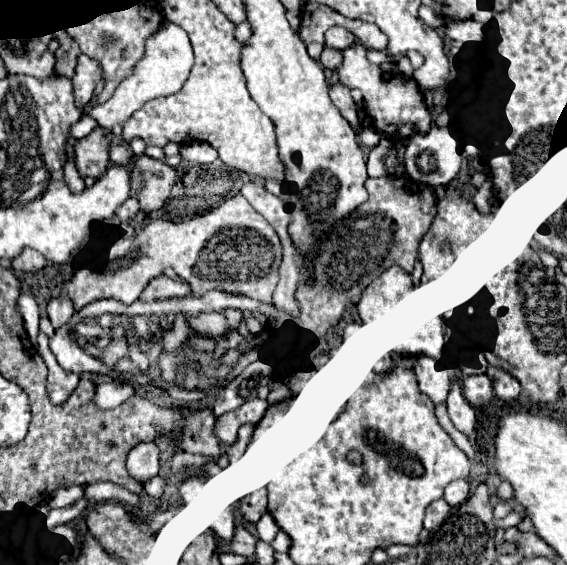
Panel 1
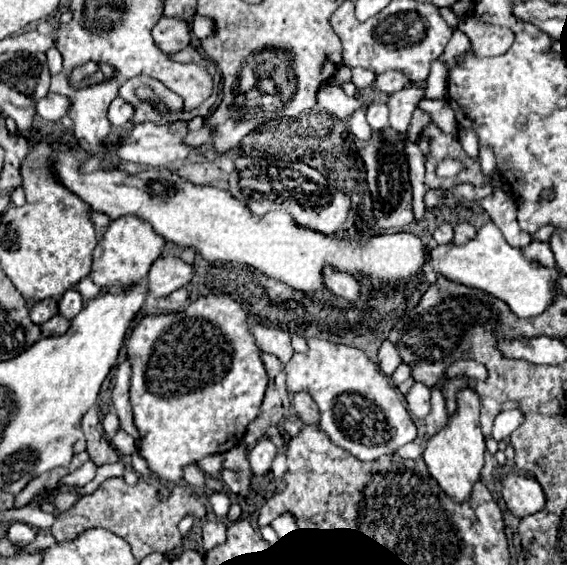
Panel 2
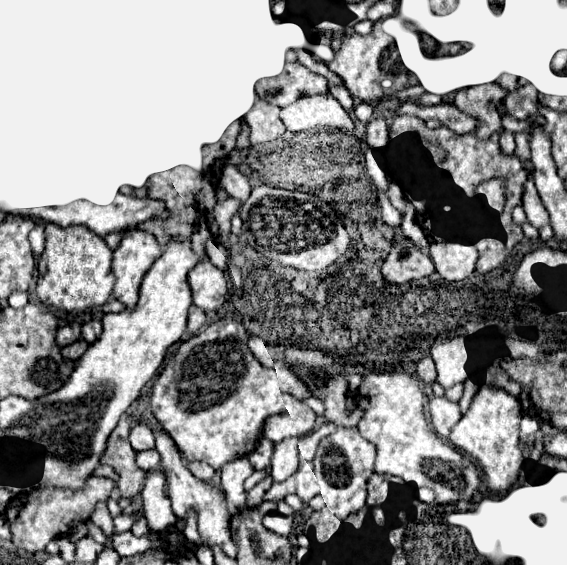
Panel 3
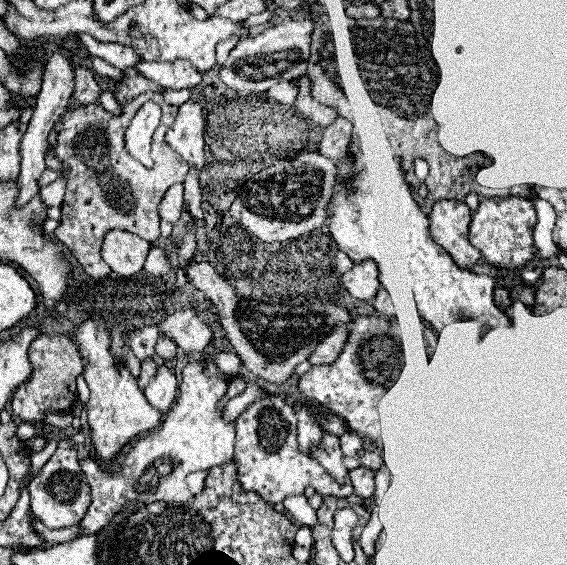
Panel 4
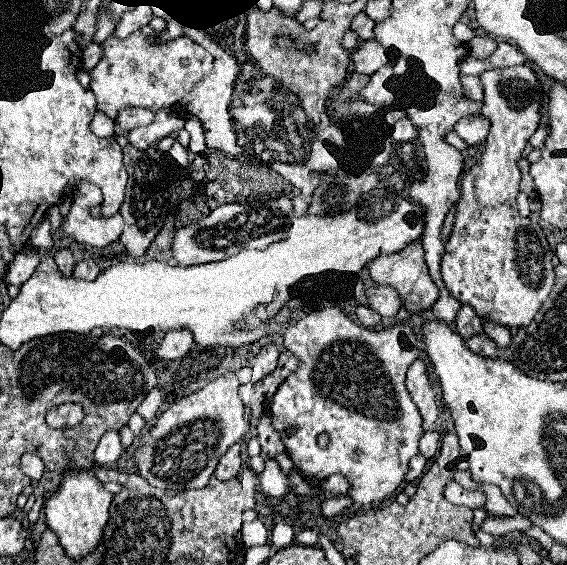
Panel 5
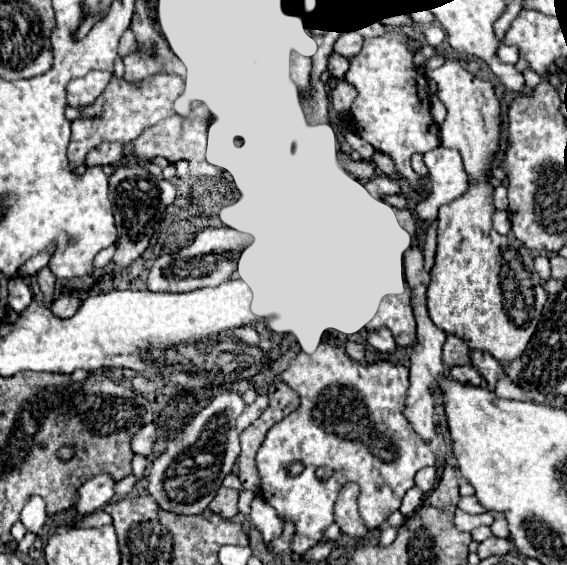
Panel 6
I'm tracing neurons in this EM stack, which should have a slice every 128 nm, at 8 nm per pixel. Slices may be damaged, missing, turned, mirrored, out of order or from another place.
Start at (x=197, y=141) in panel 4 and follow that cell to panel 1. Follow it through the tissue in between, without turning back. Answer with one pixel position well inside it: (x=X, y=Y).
(x=91, y=152)

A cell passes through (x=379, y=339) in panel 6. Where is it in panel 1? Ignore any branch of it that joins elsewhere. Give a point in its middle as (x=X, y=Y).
(x=434, y=381)

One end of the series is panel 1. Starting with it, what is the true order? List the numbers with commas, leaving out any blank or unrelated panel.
1, 6, 5, 2, 3, 4

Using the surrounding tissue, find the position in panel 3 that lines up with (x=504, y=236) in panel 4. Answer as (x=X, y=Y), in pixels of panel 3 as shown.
(x=81, y=272)

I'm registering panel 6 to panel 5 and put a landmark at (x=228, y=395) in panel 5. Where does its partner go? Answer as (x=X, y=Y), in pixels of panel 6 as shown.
(x=225, y=419)

